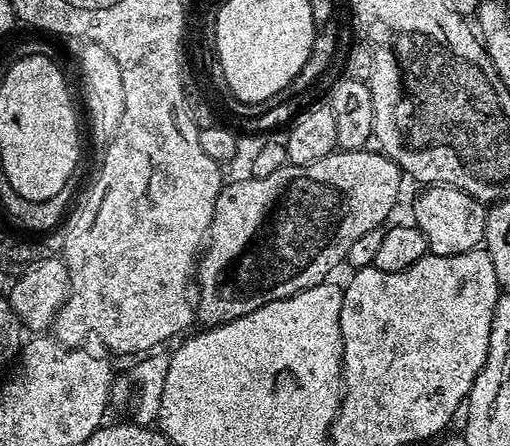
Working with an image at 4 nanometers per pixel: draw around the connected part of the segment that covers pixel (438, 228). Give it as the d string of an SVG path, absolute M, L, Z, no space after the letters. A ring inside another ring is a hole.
M429 185L425 191L413 203L412 226L417 227L427 237L430 255L458 255L468 251L476 251L485 241L485 216L487 214L486 204L480 203L475 197L463 193L454 187L439 187Z

